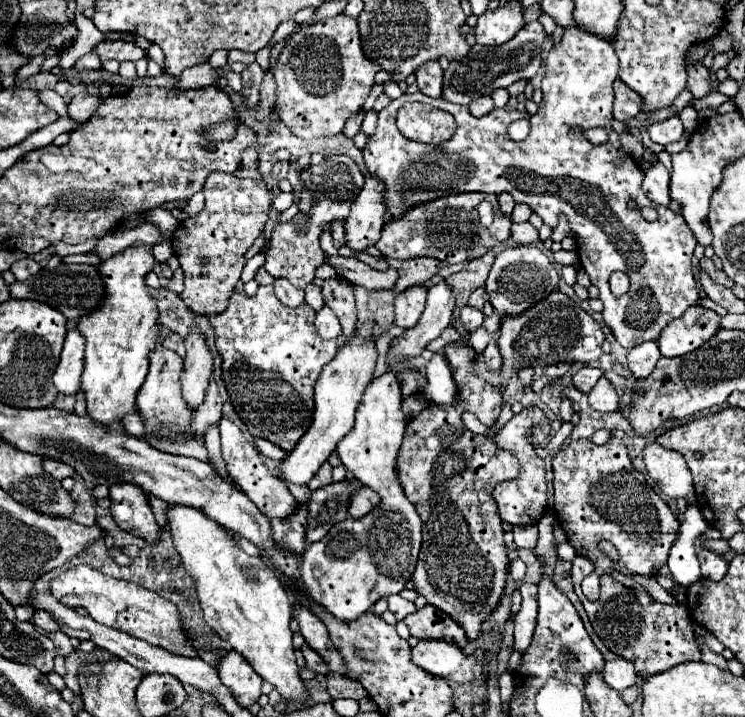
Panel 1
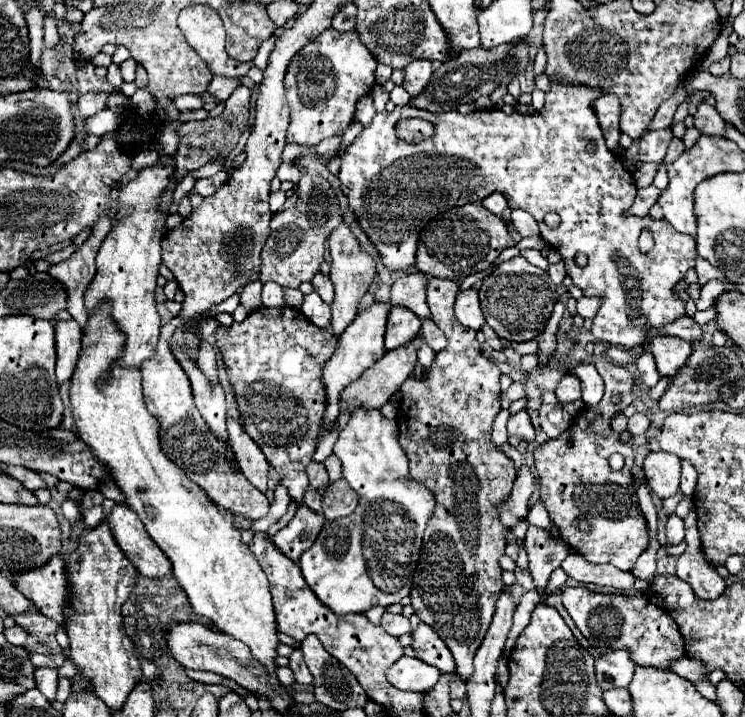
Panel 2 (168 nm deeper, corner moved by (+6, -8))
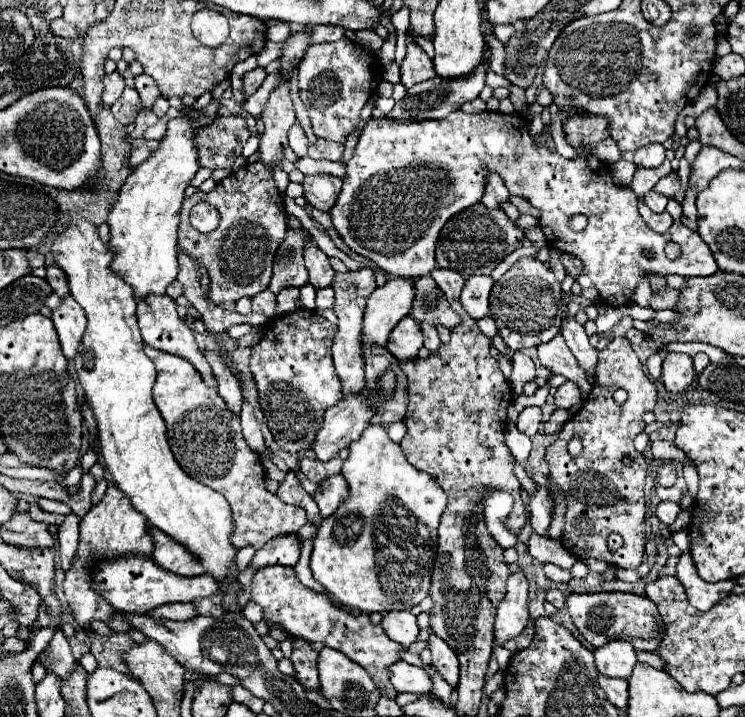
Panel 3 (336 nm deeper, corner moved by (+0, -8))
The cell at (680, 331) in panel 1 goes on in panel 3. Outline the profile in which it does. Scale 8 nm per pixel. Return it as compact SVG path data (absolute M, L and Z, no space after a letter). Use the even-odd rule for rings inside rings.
M667 352L665 360L663 360L663 376L661 382L665 384L665 388L669 392L685 392L693 380L695 380L697 372L693 368L693 360L687 354L677 354L677 352Z

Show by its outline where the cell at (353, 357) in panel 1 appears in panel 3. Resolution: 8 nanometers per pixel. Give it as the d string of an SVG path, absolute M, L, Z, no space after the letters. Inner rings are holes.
M391 278L385 286L377 288L367 300L361 330L361 346L385 346L395 324L409 314L413 296L415 288L411 278Z

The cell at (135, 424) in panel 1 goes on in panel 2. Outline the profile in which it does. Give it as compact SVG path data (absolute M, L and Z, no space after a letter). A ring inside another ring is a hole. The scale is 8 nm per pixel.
M99 304L97 310L91 310L87 316L87 326L81 340L81 352L75 366L75 372L71 376L71 408L75 426L79 432L79 438L93 450L93 456L109 470L111 480L121 490L125 504L137 512L141 522L145 524L145 530L155 540L155 544L167 554L167 558L173 564L173 576L177 572L177 582L187 592L189 602L195 610L195 614L205 616L213 622L215 628L225 630L225 634L245 642L253 656L267 668L275 670L275 658L277 658L277 628L273 618L273 604L269 594L269 580L263 574L261 566L255 562L253 554L249 552L249 546L241 542L241 532L233 522L233 514L227 510L219 510L217 504L213 504L207 496L207 492L191 482L183 470L179 470L161 450L159 444L159 422L143 402L141 392L141 370L137 366L117 366L117 360L123 356L125 350L125 334L117 326L117 322L109 316L111 306Z

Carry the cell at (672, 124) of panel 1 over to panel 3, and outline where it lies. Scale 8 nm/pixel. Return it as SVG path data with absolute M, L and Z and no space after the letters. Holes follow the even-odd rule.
M651 144L643 146L643 150L635 150L635 164L643 168L657 168L665 160L665 148L663 144Z

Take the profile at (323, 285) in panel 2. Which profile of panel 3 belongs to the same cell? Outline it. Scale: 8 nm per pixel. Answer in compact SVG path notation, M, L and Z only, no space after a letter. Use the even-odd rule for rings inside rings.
M309 242L305 246L305 262L307 262L307 270L309 270L309 282L315 288L327 288L327 286L331 286L335 270L331 268L327 254L321 252L317 248L317 244Z

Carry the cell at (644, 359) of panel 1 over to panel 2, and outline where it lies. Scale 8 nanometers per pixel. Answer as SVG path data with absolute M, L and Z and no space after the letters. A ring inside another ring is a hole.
M645 352L639 360L637 360L637 370L639 370L639 376L641 380L651 388L659 382L659 372L655 368L655 360L653 360L653 354L651 352Z

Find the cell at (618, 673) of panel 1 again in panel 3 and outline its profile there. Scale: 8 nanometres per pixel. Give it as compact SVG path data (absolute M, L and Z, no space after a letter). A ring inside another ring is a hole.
M615 640L607 646L595 648L595 664L601 674L607 674L609 678L623 678L627 680L633 672L633 666L637 664L637 652L627 640Z

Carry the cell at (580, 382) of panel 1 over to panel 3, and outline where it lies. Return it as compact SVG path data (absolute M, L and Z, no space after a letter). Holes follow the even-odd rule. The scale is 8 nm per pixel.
M565 382L563 386L557 388L555 392L555 404L557 408L573 408L573 406L581 406L581 392L579 386L575 382Z

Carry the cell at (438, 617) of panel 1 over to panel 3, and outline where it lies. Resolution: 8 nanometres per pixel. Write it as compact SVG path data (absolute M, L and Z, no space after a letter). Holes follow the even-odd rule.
M431 634L429 636L429 648L433 654L433 666L437 668L437 672L451 684L457 686L457 678L459 678L459 662L457 662L457 654L447 646L447 642L443 642L439 636Z

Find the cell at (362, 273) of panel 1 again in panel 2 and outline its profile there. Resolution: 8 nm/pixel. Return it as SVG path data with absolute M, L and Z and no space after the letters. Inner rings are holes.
M423 272L405 274L391 286L391 304L409 308L421 320L431 318L431 312L425 302L425 288L427 288L427 278Z

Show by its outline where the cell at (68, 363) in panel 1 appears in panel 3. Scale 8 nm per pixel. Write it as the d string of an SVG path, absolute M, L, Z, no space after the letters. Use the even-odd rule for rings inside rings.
M67 296L63 300L63 304L57 310L53 310L51 320L53 320L55 328L57 328L65 358L73 360L75 354L77 354L79 342L81 342L81 338L85 334L85 326L87 326L85 312L81 310L81 306L71 296Z

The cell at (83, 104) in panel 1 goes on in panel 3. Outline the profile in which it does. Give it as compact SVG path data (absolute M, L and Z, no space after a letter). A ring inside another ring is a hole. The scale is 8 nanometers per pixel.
M113 72L113 74L105 74L105 88L103 88L103 94L101 94L101 102L105 108L111 108L117 98L121 96L125 88L125 80L119 72Z

